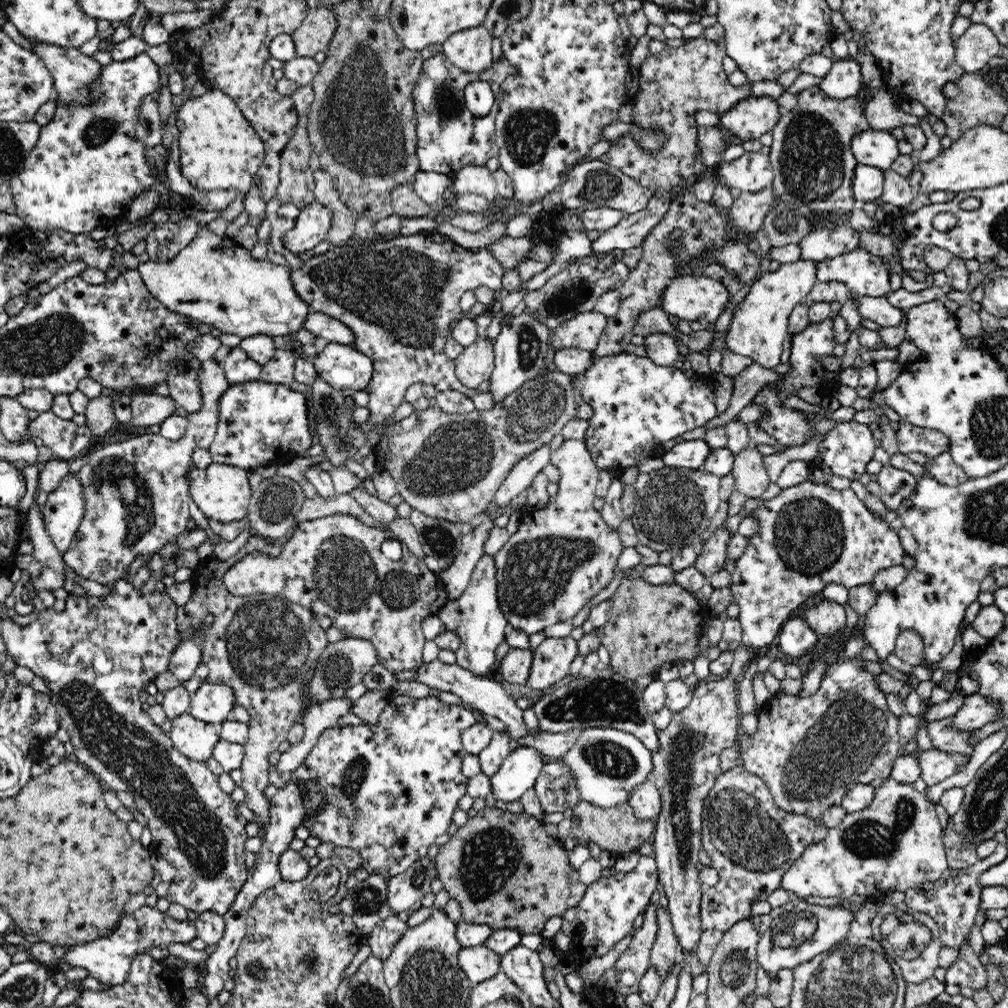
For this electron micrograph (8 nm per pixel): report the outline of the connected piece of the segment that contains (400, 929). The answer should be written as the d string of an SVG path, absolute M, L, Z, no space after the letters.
M398 914L390 915L373 932L366 936L371 949L371 955L386 960L393 951L396 942L409 928L407 922L401 920Z

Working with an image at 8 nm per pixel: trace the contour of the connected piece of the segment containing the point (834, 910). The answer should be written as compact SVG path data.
M800 901L792 912L772 919L769 929L762 932L757 945L757 963L768 974L795 968L816 955L835 947L848 934L854 918L841 906L827 907Z

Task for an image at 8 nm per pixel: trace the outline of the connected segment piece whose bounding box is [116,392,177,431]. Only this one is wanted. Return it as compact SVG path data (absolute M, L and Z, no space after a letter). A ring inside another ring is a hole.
M156 392L146 395L134 394L129 403L132 413L132 422L129 424L117 423L116 428L122 430L130 428L132 431L135 426L145 426L154 429L164 422L168 416L176 414L174 400L170 397L160 396Z

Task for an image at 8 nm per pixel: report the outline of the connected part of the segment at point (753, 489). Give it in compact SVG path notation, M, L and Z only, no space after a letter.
M748 446L735 457L731 472L735 478L735 489L747 498L760 497L770 484L762 456L755 446Z

